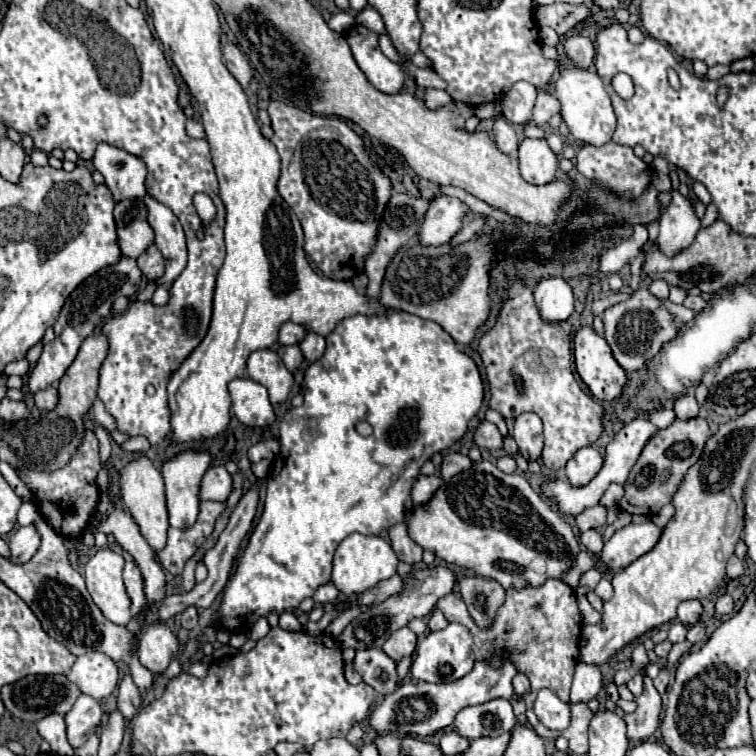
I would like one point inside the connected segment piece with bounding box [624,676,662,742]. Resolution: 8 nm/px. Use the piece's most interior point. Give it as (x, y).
(643, 722)

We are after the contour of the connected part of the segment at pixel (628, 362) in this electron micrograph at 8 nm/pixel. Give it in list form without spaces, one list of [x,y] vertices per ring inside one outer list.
[[[638,288],[630,300],[610,306],[604,314],[604,338],[608,346],[612,348],[614,360],[626,370],[634,372],[638,368],[644,368],[646,360],[654,358],[658,350],[678,334],[678,328],[672,320],[672,314],[662,306],[658,298],[654,298],[648,288]]]

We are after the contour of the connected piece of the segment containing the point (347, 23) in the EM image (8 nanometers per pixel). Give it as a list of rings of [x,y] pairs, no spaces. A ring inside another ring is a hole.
[[[338,12],[338,14],[334,14],[330,20],[328,20],[328,26],[334,30],[334,32],[338,32],[338,34],[344,34],[346,30],[350,30],[350,26],[354,26],[356,24],[356,18],[354,18],[354,14],[350,14],[350,12]]]

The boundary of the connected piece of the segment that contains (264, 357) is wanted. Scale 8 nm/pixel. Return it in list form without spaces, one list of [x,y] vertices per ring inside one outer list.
[[[256,350],[254,354],[250,354],[246,370],[250,380],[266,386],[272,404],[280,404],[288,400],[294,386],[294,376],[286,370],[284,362],[276,352]]]

